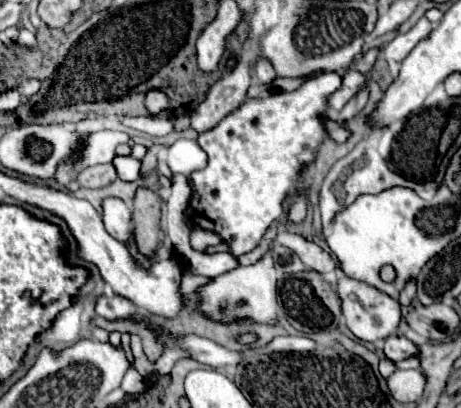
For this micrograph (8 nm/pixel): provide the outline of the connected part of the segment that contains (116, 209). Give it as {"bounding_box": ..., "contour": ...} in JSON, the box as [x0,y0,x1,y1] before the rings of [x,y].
{"bounding_box":[104,198,132,244],"contour":[[[106,198],[104,200],[104,226],[110,236],[114,236],[118,242],[128,244],[132,238],[132,212],[120,198]]]}

